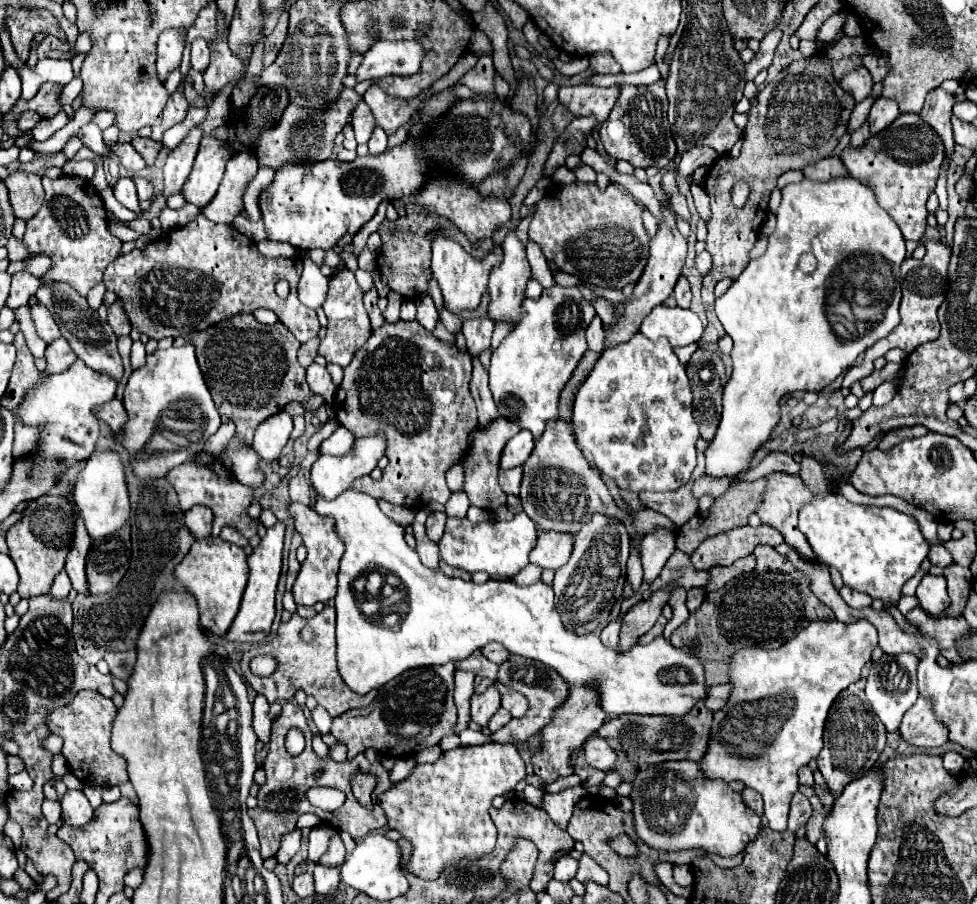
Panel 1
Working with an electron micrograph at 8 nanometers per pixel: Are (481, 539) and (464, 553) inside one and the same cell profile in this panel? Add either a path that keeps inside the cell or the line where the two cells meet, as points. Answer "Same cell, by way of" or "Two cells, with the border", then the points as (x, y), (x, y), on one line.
Same cell, by way of (478, 555)

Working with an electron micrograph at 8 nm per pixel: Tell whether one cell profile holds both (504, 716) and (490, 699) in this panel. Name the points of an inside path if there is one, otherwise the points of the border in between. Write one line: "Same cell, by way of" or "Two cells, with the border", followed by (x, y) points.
Two cells, with the border (487, 728), (490, 719), (496, 714), (496, 711), (498, 711), (498, 709), (501, 708)

